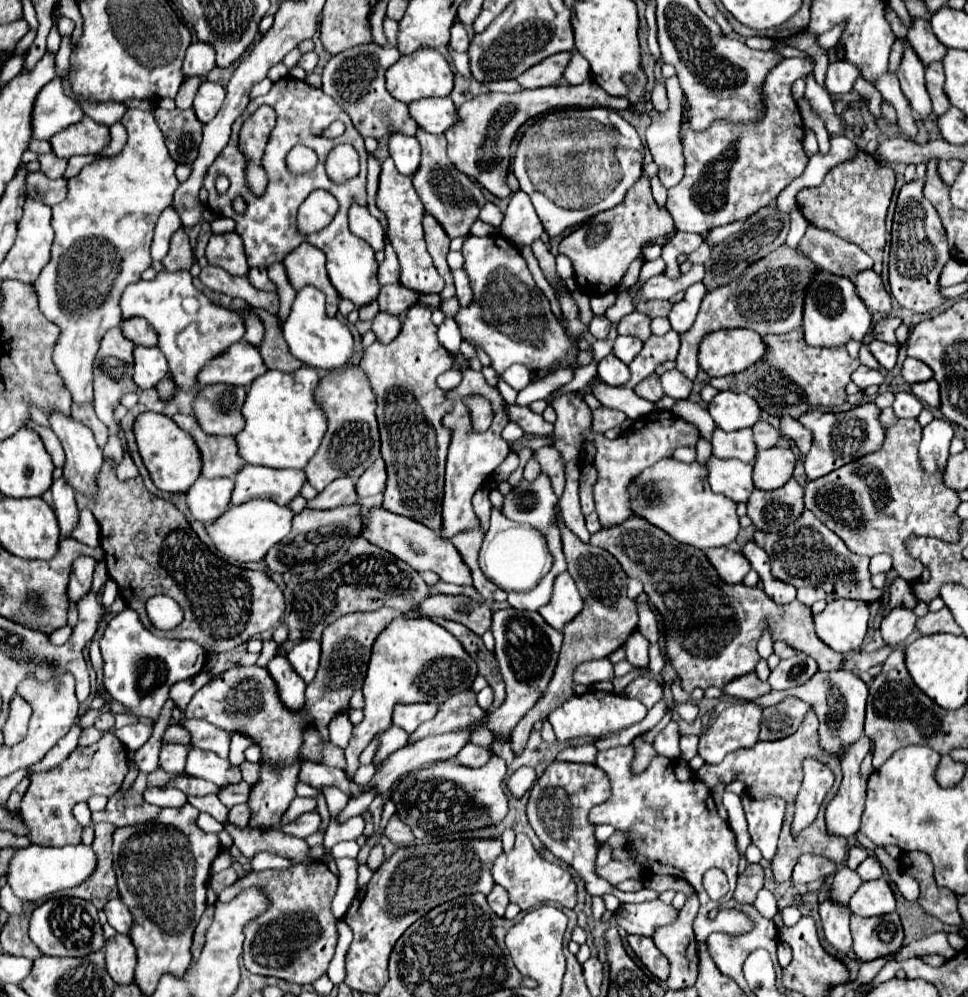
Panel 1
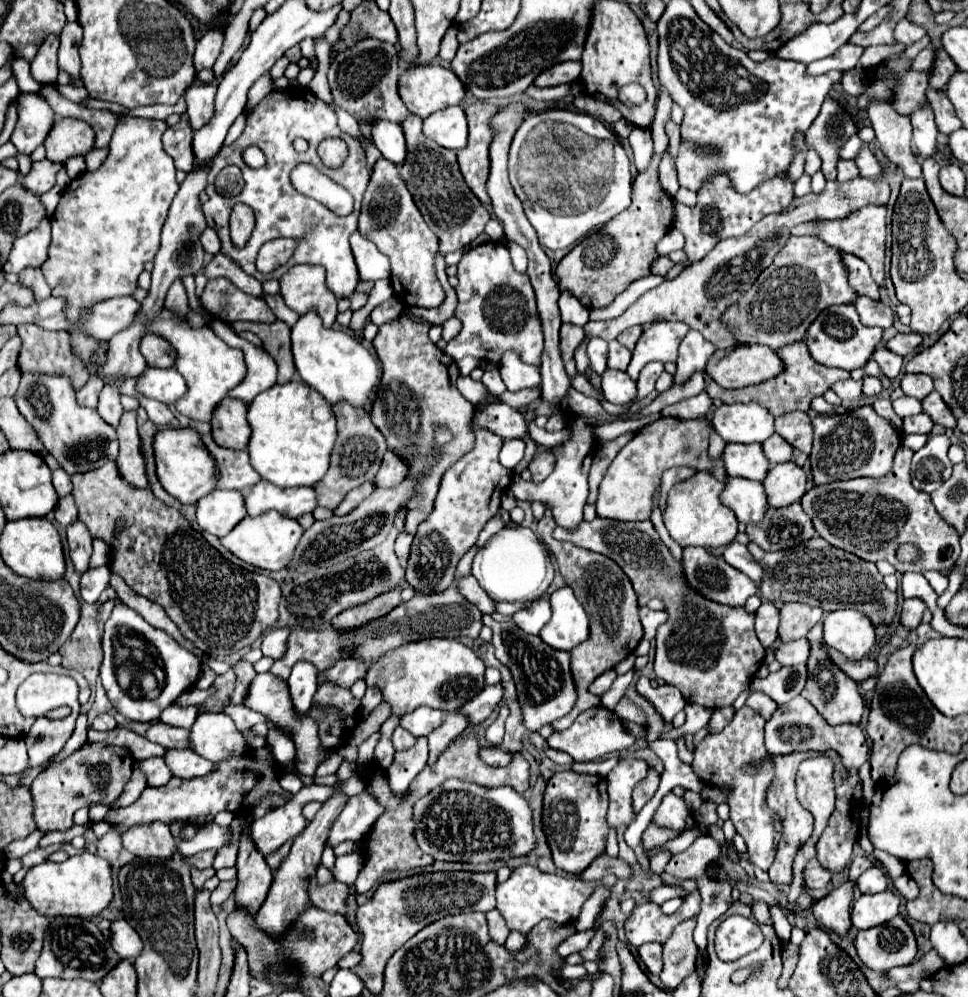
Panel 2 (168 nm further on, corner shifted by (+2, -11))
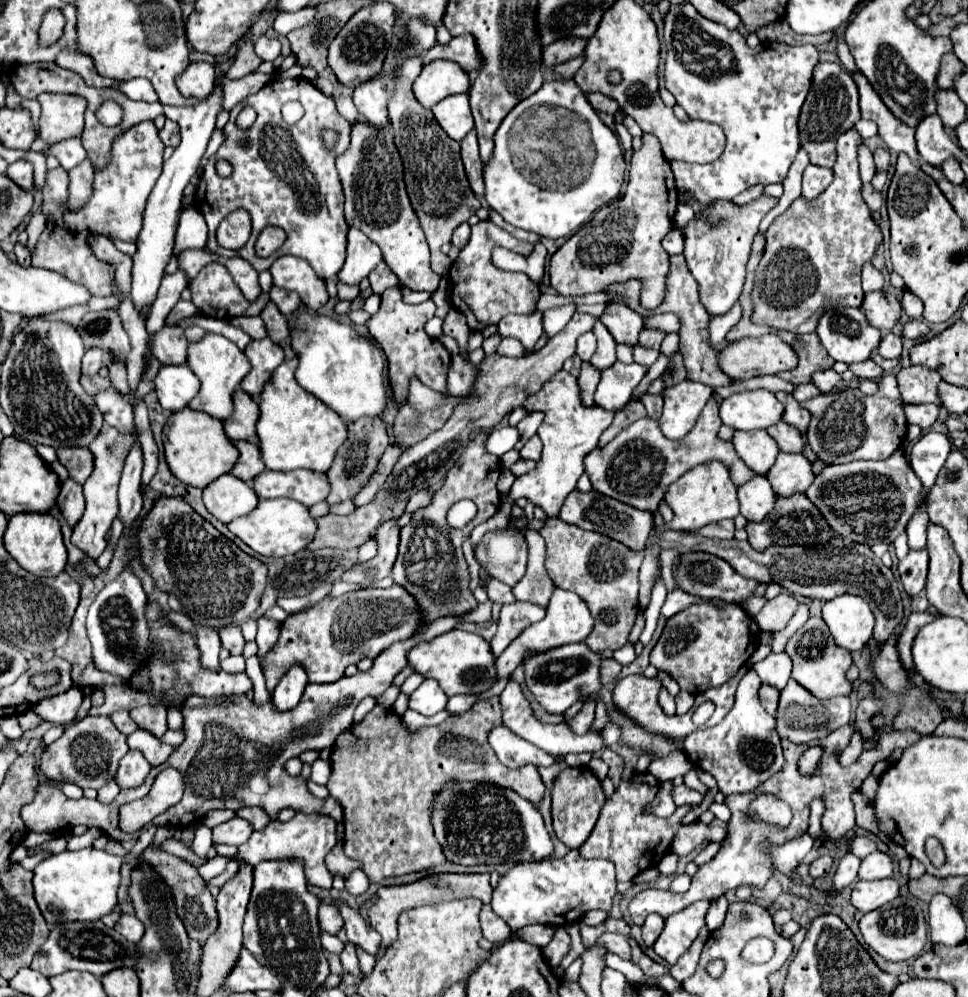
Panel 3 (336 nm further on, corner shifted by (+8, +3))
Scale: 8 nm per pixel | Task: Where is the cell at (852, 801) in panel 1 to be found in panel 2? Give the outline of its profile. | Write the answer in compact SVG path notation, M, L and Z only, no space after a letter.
M796 696L784 706L778 706L778 710L772 714L772 718L766 722L766 750L770 754L788 754L792 750L836 750L842 758L844 768L860 768L866 760L869 760L870 747L866 742L864 732L858 726L828 726L824 718L814 710L814 706L804 700L802 696Z

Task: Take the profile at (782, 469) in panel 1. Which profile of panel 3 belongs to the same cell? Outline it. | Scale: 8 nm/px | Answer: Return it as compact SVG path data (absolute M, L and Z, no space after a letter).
M780 452L774 468L766 476L778 496L792 496L796 492L806 492L814 480L812 462L804 454Z

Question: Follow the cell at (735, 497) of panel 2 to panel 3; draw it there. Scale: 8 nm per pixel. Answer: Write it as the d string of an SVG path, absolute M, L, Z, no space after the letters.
M756 476L754 480L750 480L750 484L738 488L738 500L740 514L748 522L762 522L774 508L776 492L772 490L766 476Z

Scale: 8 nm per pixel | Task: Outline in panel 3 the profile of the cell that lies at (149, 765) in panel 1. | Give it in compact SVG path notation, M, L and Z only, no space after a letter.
M110 780L106 786L102 786L102 788L98 790L96 800L100 800L102 804L110 804L110 802L116 798L116 794L118 794L118 792L120 792L118 784L114 784L114 780Z

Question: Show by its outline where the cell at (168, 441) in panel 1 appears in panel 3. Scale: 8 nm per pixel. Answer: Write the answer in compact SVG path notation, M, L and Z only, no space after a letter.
M190 408L174 412L164 428L164 434L166 434L164 442L166 462L170 464L170 470L174 470L174 476L178 476L178 480L182 480L184 484L206 488L218 476L230 474L230 470L238 460L238 450L234 448L234 442L226 436L222 420L208 416L206 412Z

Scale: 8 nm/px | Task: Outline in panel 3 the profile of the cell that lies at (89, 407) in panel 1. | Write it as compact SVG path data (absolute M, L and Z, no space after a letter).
M90 348L82 358L82 374L98 374L102 364L104 364L104 352L100 348Z

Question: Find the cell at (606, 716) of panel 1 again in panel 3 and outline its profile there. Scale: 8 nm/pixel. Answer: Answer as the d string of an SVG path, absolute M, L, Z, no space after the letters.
M508 680L504 692L500 694L500 702L502 702L502 710L504 710L504 724L514 730L518 736L522 736L524 740L536 744L538 748L542 748L544 752L548 752L556 762L564 762L566 754L578 754L578 752L596 752L602 748L602 738L598 734L584 734L584 736L574 736L574 732L570 732L570 728L566 724L546 724L540 722L534 717L534 712L529 702L525 699L518 683L514 680Z

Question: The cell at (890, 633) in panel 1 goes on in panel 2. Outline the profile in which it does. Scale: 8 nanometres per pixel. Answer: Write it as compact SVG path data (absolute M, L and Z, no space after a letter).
M904 600L902 612L900 612L900 624L908 630L914 630L922 622L922 612L926 610L926 604L922 600Z

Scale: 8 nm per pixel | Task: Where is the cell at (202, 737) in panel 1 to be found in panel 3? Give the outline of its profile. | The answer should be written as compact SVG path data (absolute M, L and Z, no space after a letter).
M136 706L130 710L130 718L138 724L138 728L154 734L154 736L162 736L168 726L166 726L166 708L164 706Z

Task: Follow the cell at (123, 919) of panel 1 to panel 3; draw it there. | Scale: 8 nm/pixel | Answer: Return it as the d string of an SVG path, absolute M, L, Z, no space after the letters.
M124 914L120 918L120 922L116 924L116 930L122 932L122 936L126 936L126 940L130 942L140 942L140 938L144 936L144 924L130 914Z

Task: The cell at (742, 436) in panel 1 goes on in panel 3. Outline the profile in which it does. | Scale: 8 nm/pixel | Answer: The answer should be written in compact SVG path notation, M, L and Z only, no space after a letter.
M736 430L732 444L746 462L746 466L762 476L774 466L776 456L780 452L778 444L774 442L774 438L770 438L766 430L750 430L750 432Z

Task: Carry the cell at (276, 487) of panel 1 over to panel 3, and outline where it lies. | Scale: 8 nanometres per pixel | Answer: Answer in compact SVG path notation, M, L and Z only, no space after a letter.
M266 470L258 480L252 482L252 488L258 496L264 498L292 498L304 506L324 502L330 492L330 482L326 474L310 470L290 470L290 472L272 472Z

